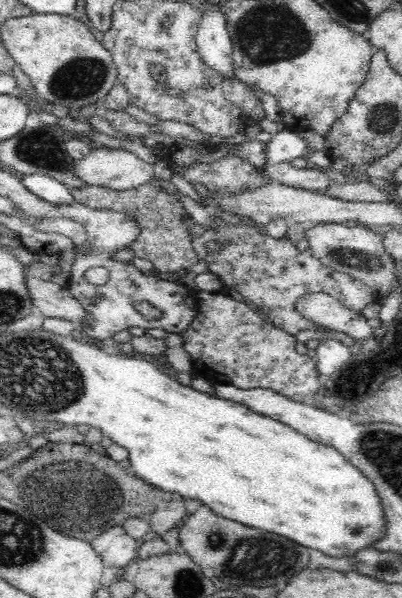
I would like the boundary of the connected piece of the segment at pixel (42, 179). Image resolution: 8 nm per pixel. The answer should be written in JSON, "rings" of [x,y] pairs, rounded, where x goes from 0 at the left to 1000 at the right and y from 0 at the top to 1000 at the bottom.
{"rings":[[[100,289],[47,293],[52,306],[87,328],[134,343],[177,343],[182,326],[157,306]]]}

